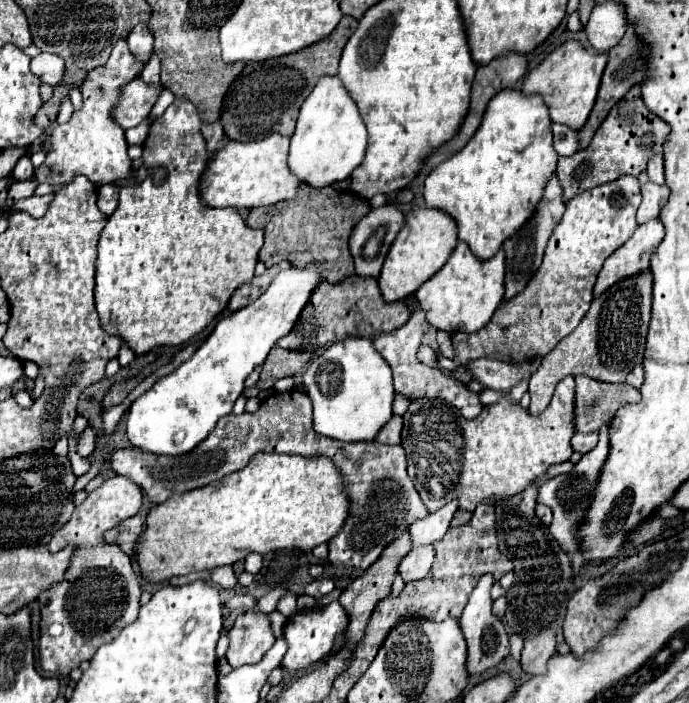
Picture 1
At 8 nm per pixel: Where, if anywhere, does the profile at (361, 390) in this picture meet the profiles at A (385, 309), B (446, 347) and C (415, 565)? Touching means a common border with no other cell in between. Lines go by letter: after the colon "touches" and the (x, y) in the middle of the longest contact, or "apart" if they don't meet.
A: touches (347, 336)
B: apart
C: apart

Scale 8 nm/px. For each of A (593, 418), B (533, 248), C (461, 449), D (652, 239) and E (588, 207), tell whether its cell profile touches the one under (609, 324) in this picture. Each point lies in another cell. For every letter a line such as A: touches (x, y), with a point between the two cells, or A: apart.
A: touches (599, 380)
B: apart
C: touches (551, 398)
D: touches (620, 281)
E: touches (573, 330)

